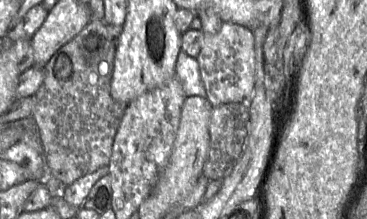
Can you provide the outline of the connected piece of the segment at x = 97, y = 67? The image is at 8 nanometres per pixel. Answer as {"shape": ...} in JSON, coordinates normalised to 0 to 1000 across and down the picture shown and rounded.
{"shape":[[[251,78],[232,128],[172,205],[120,306],[117,379],[93,434],[87,534],[117,667],[125,758],[174,849],[297,749],[311,626],[346,484],[313,461],[302,434],[316,219],[319,192],[292,142],[289,105]]]}

